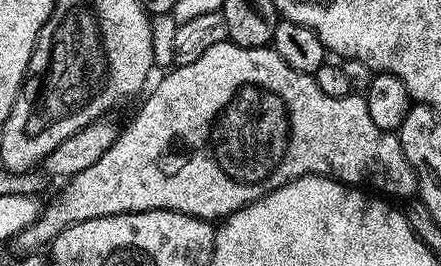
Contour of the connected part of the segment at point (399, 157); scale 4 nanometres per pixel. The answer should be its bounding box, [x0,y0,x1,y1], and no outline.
[18,42,419,250]

